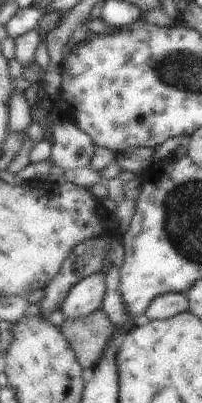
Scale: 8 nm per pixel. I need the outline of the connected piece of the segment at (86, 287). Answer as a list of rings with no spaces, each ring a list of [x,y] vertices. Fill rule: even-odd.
[[[104,270],[79,283],[63,305],[62,312],[68,319],[86,319],[103,308],[110,292],[110,278]]]

